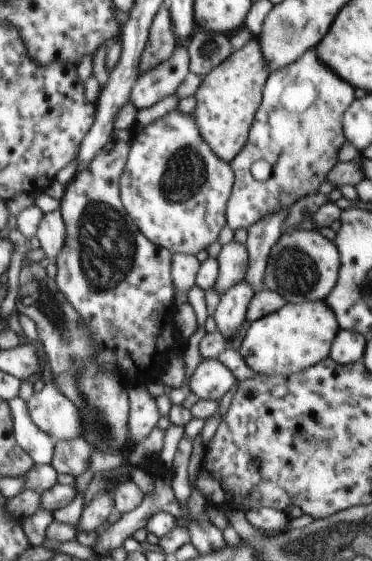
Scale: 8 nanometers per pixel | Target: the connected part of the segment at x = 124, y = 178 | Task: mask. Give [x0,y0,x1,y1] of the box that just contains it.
[120,109,235,255]

